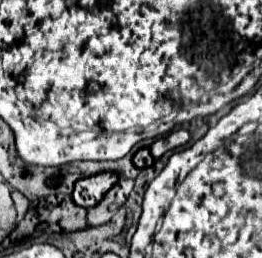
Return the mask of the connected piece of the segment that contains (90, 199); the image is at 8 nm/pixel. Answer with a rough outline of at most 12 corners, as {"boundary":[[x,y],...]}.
{"boundary":[[114,173],[76,181],[72,201],[94,207],[116,181]]}

